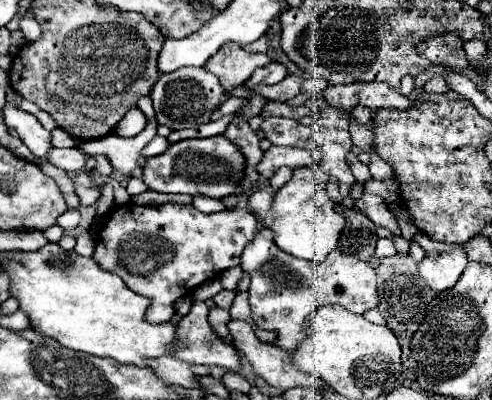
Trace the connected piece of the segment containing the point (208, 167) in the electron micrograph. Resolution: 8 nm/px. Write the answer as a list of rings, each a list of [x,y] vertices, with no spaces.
[[[224,135],[208,139],[186,139],[168,147],[166,153],[146,159],[142,169],[144,183],[158,193],[188,193],[192,197],[206,195],[214,199],[224,199],[228,195],[240,193],[240,183],[244,179],[246,159],[242,151],[228,141]]]

